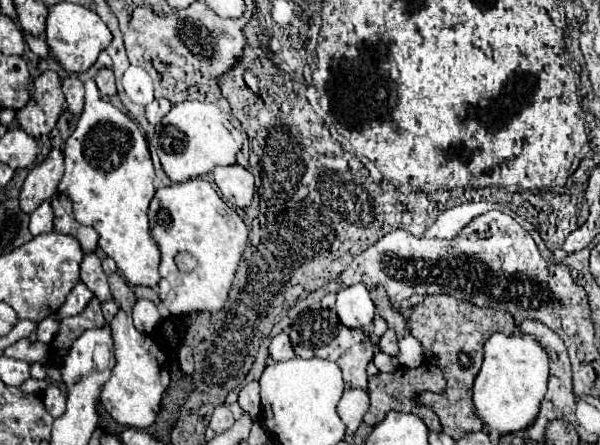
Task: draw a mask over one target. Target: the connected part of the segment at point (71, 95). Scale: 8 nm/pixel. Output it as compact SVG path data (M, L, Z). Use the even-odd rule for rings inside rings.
M70 75L62 81L62 89L66 95L66 109L72 115L80 115L84 107L84 85L76 75Z

